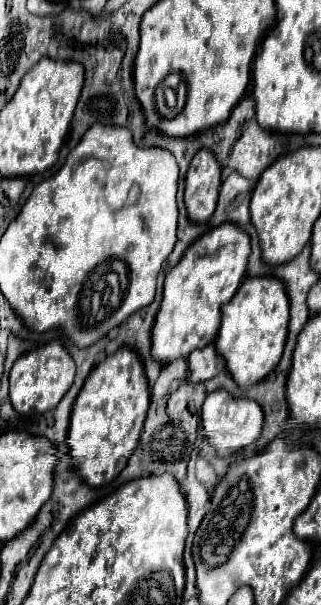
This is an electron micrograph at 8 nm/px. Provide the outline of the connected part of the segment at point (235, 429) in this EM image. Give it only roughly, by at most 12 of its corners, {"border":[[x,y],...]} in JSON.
{"border":[[214,391],[202,405],[202,433],[226,459],[262,433],[252,399]]}

